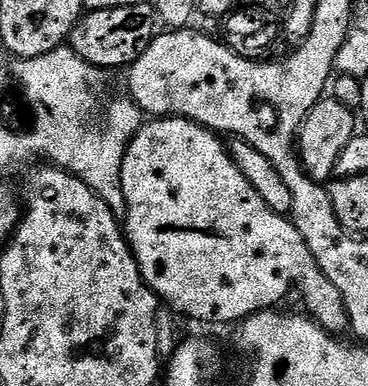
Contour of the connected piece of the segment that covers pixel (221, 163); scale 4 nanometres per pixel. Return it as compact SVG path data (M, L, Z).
M166 116L163 118L152 118L140 127L138 134L130 142L126 150L126 158L122 162L122 194L124 195L124 214L122 217L122 227L126 233L129 248L132 249L132 257L138 262L140 273L149 288L156 293L157 297L172 312L181 316L189 316L192 320L201 320L204 324L229 324L235 326L247 316L252 316L256 312L266 312L277 307L279 300L284 300L288 296L291 288L297 288L300 296L304 299L307 315L311 316L317 324L322 325L327 332L333 334L344 334L349 331L346 306L343 304L342 294L329 278L318 266L310 246L302 242L302 234L292 225L291 219L283 211L266 206L262 202L262 194L250 186L246 174L238 170L234 162L229 145L211 128L204 128L201 124L196 124L192 120L187 120L181 116Z

